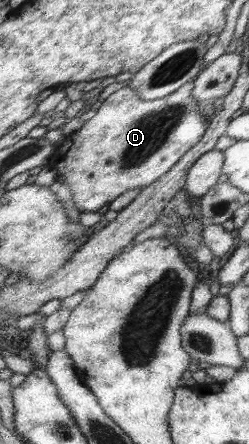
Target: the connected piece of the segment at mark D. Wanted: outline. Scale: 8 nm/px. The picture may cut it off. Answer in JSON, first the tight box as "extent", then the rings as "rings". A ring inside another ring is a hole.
{"extent":[51,81,208,212],"rings":[[[193,81],[187,82],[175,92],[155,100],[141,100],[135,90],[121,88],[103,102],[97,114],[81,130],[63,141],[52,158],[51,166],[59,174],[59,180],[70,186],[79,211],[99,212],[107,204],[115,202],[115,198],[123,192],[153,185],[202,140],[201,136],[208,129],[207,120],[199,112],[199,106],[193,98],[193,86]]]}

